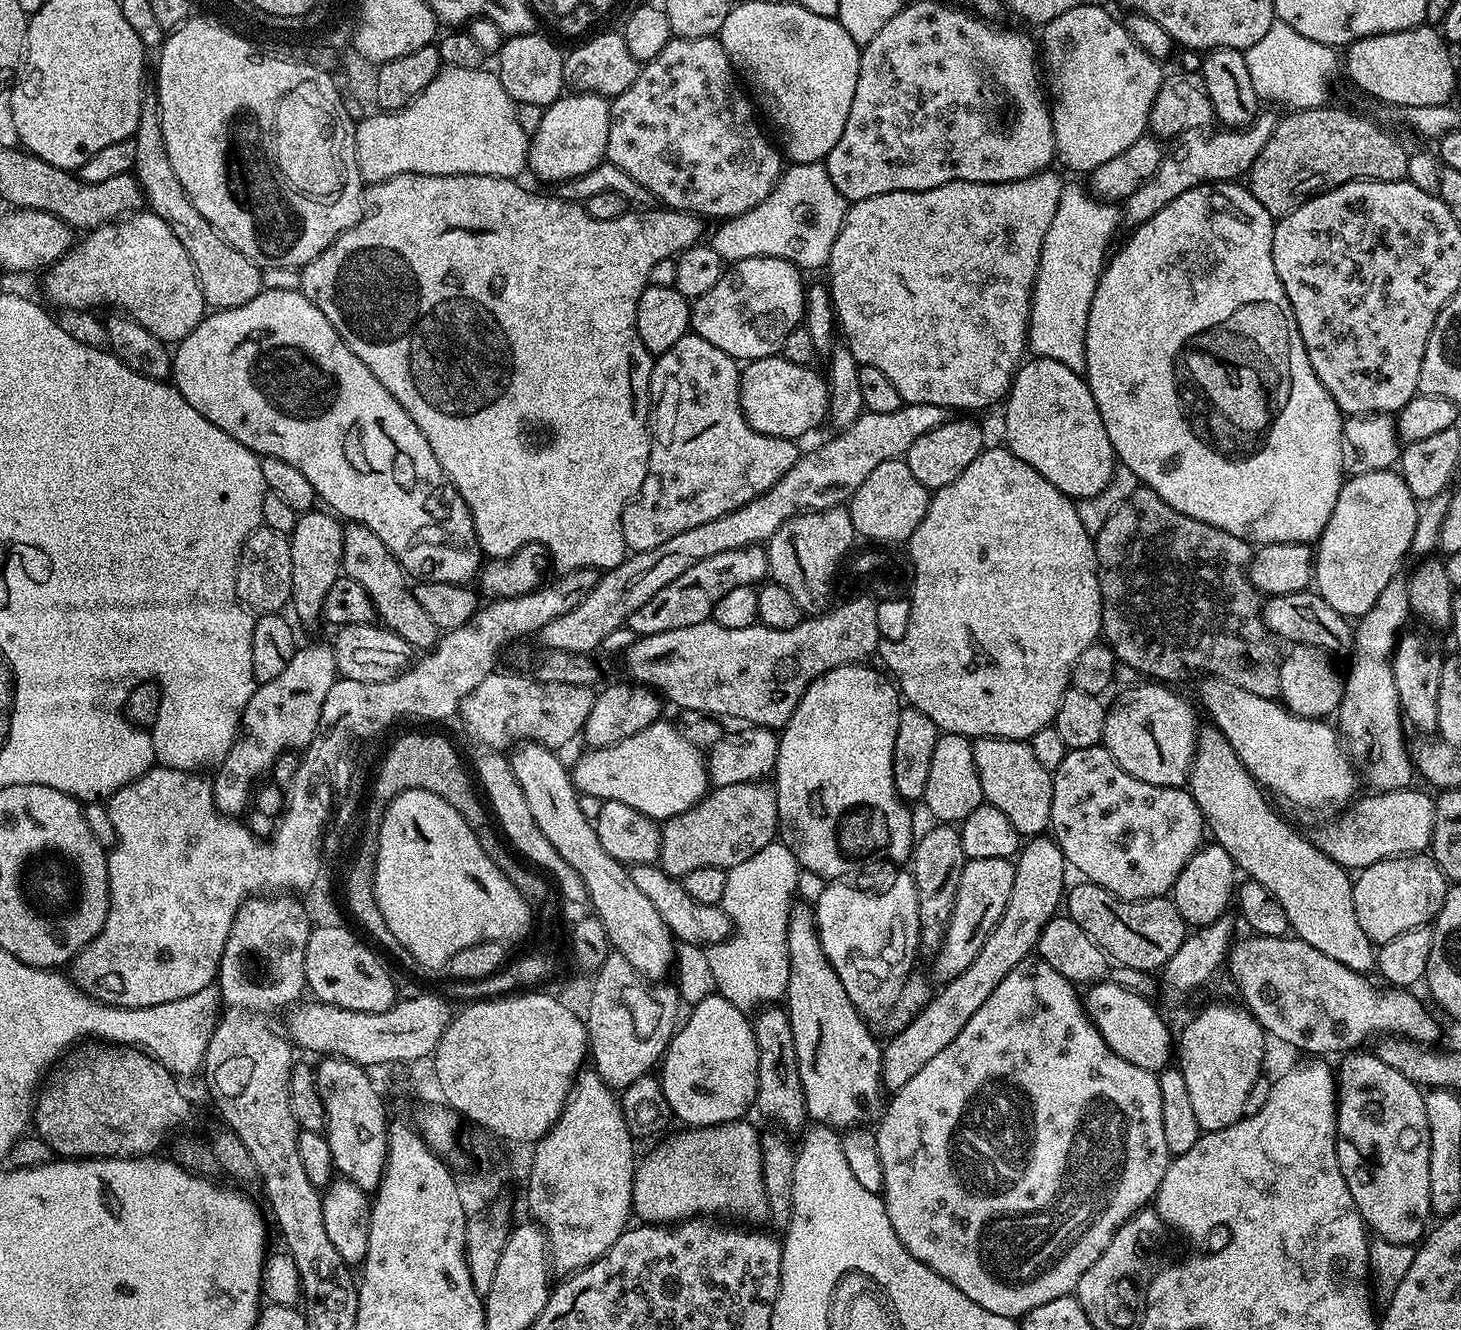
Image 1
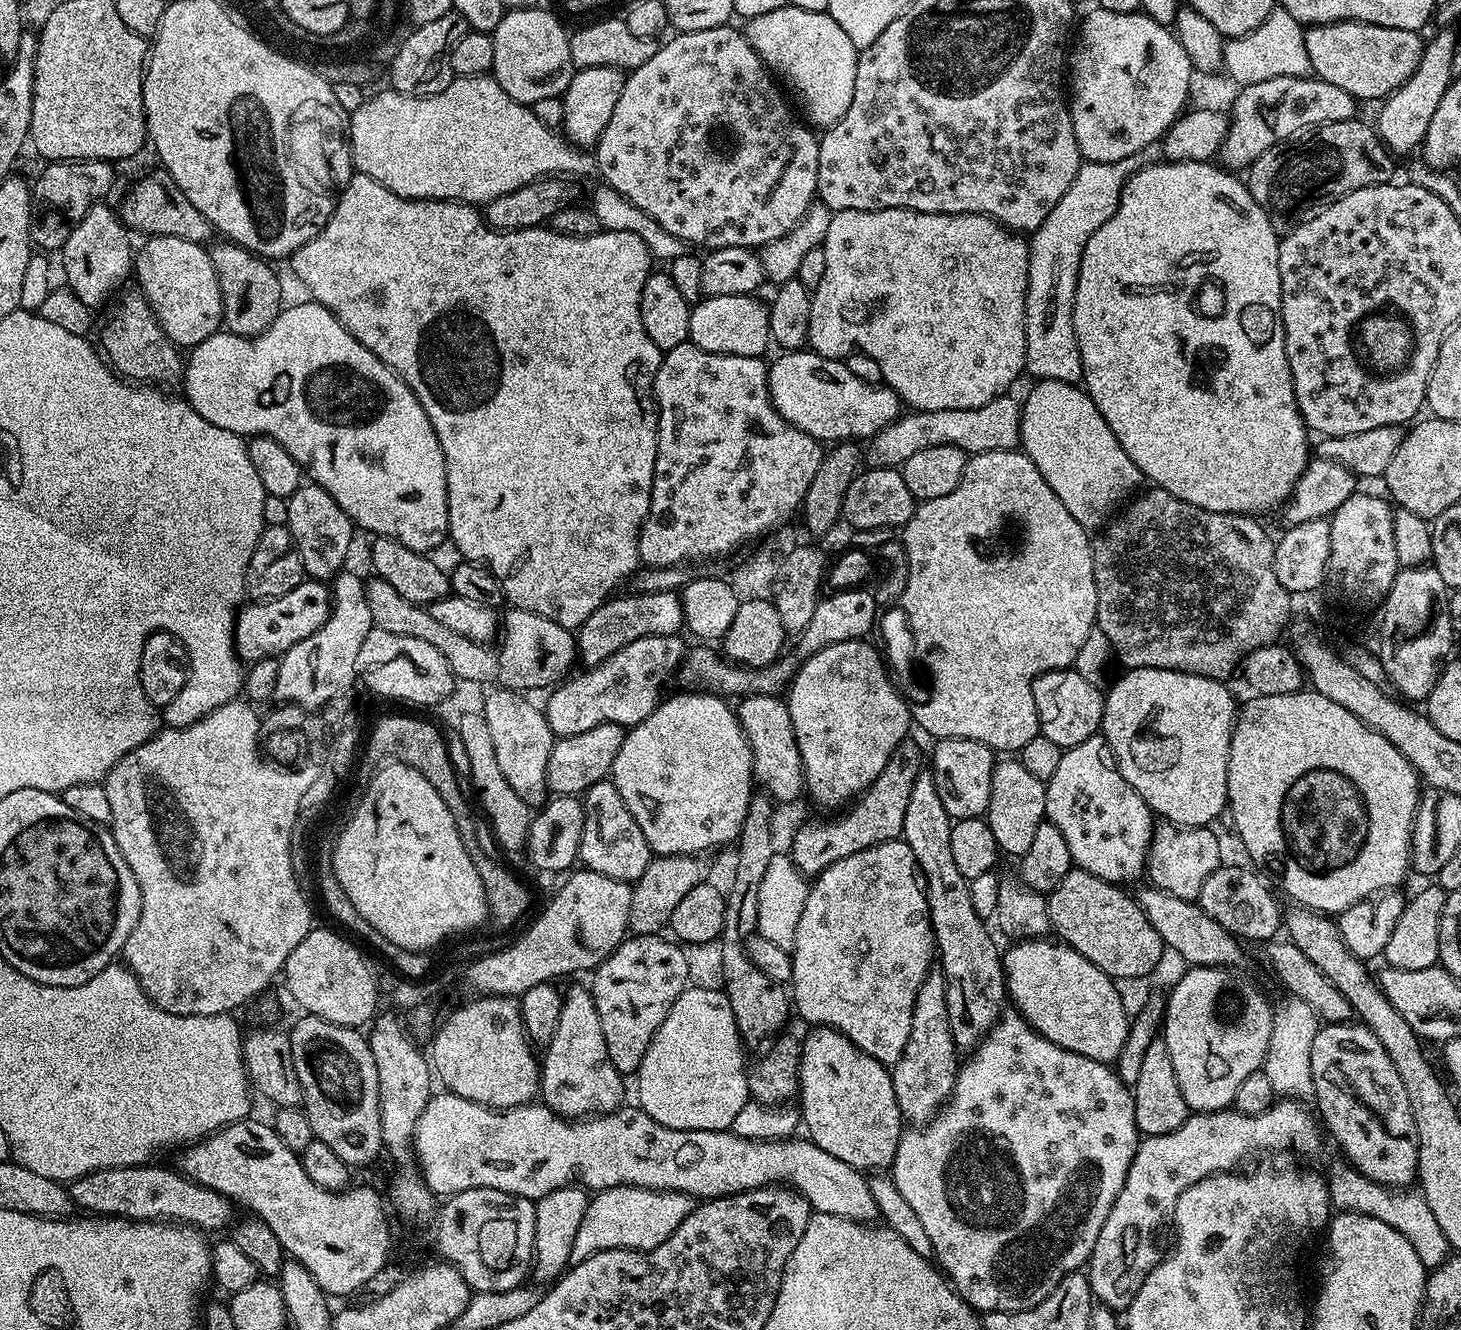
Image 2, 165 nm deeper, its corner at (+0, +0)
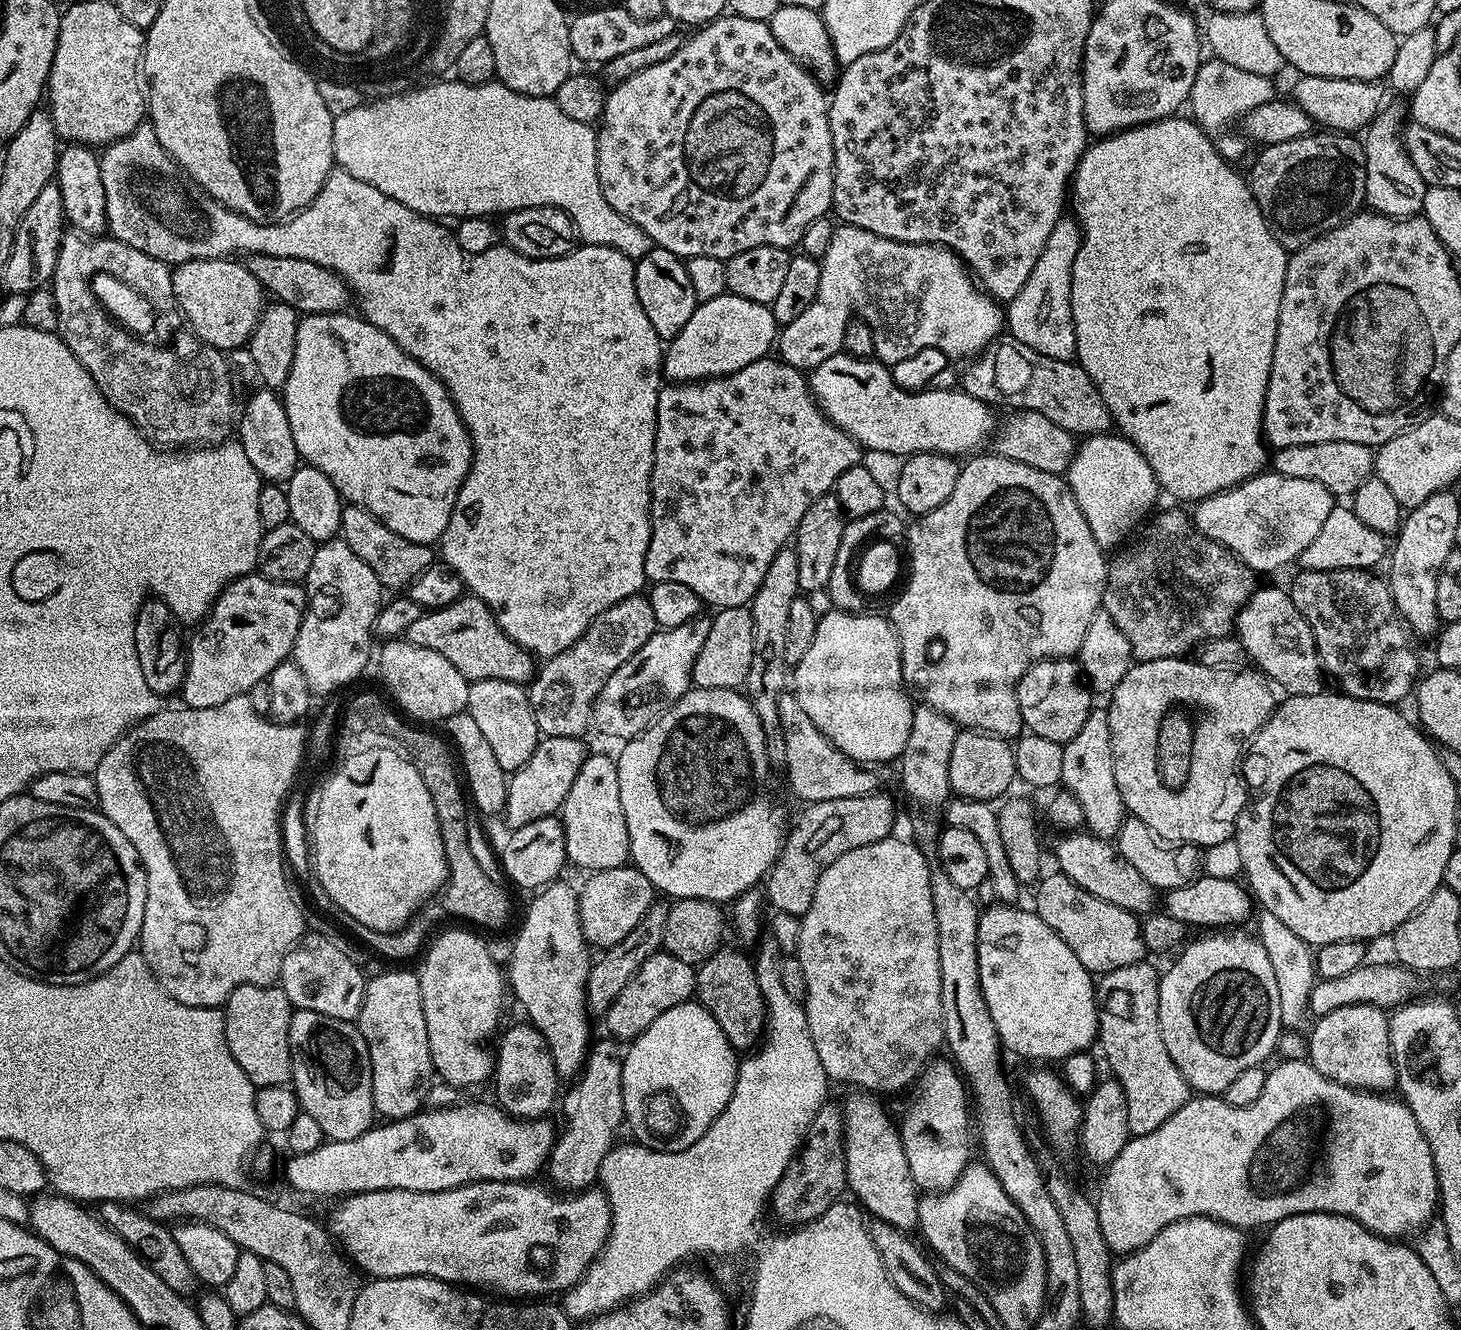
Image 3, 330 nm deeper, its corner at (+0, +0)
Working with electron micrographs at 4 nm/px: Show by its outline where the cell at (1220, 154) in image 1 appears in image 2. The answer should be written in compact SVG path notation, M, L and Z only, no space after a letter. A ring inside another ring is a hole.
M1312 74L1266 78L1266 82L1245 84L1230 109L1228 133L1218 153L1219 163L1228 170L1247 169L1278 142L1293 139L1318 124L1353 119L1357 115L1356 107L1358 101L1355 96L1346 94L1346 90L1341 90L1339 86L1330 86L1330 82Z

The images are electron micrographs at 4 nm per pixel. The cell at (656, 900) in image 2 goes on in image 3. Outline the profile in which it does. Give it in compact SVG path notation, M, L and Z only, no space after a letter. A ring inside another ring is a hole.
M652 903L650 910L646 910L642 922L638 922L638 926L634 926L634 930L630 930L630 934L626 934L626 938L622 938L622 942L603 949L599 953L600 960L599 956L593 959L590 974L586 978L586 998L588 999L589 1013L603 1014L607 1012L608 1007L614 1002L614 998L618 998L622 986L626 986L626 982L630 982L630 978L634 978L634 974L640 969L642 962L646 962L646 958L650 958L654 953L663 949L668 910L667 903Z

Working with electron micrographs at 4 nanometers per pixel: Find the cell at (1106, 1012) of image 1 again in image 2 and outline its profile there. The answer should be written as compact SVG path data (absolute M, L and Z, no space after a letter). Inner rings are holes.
M1052 938L1038 940L1021 940L1011 945L1009 952L1002 956L1006 996L1014 1003L1015 1011L1047 1040L1070 1050L1074 1054L1082 1054L1094 1062L1115 1065L1118 1054L1126 1046L1130 1012L1124 1009L1124 1000L1120 997L1117 981L1107 976L1094 962L1082 958L1069 944L1057 942Z

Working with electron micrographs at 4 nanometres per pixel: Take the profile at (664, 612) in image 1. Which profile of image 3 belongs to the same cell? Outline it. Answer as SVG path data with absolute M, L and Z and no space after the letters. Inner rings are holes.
M637 594L602 610L574 646L562 654L547 657L526 688L528 701L534 710L534 722L538 722L541 733L544 736L583 737L588 724L590 728L593 723L592 706L606 678L610 678L622 662L642 650L657 631L654 610L650 610L647 595Z

